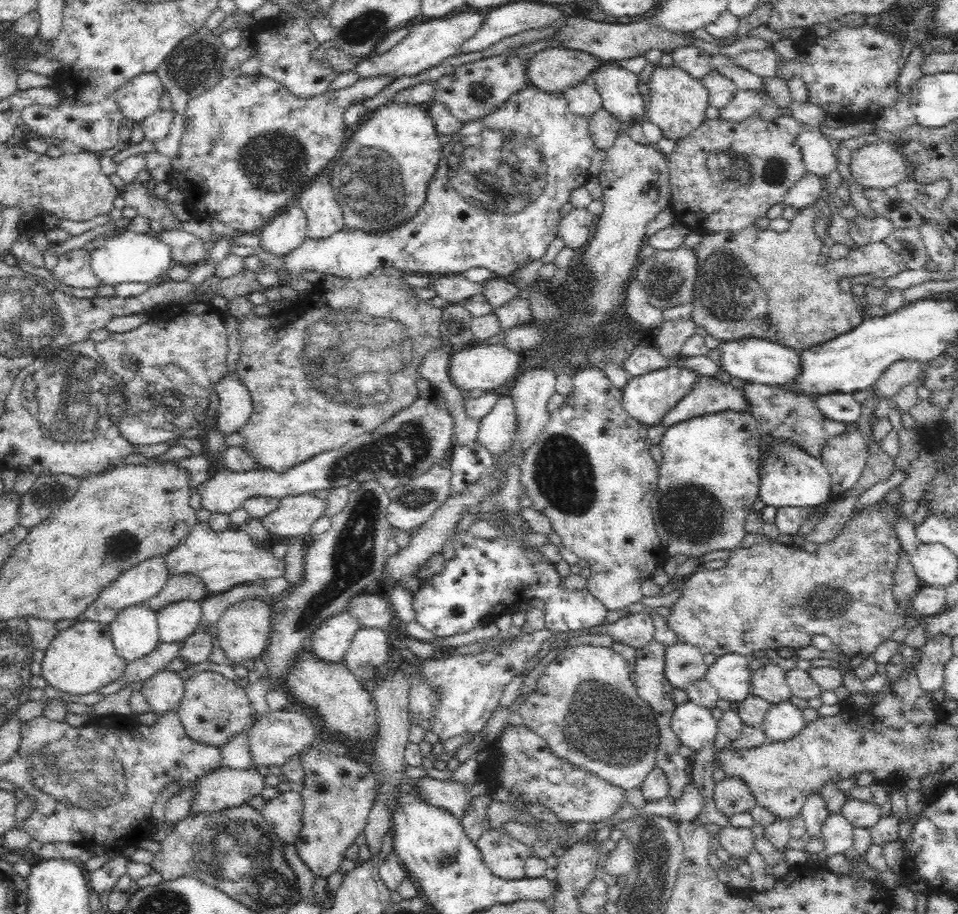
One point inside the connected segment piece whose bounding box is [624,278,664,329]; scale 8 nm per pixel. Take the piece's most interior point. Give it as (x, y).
(638, 307)

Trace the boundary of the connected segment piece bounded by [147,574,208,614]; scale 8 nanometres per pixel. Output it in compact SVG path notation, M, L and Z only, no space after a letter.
M174 574L168 578L162 590L147 602L150 609L157 614L174 602L198 601L206 595L208 591L198 577L191 574Z

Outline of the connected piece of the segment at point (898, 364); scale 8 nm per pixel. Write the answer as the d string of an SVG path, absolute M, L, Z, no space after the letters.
M916 359L897 360L880 375L874 384L876 401L880 398L894 398L903 387L914 384L925 364Z

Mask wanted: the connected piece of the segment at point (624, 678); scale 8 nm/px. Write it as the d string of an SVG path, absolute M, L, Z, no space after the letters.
M574 646L562 649L536 681L534 692L519 706L523 726L536 732L548 743L554 755L570 765L598 775L606 782L625 791L638 788L646 775L657 766L660 731L650 705L640 698L630 681L629 664L611 648Z

